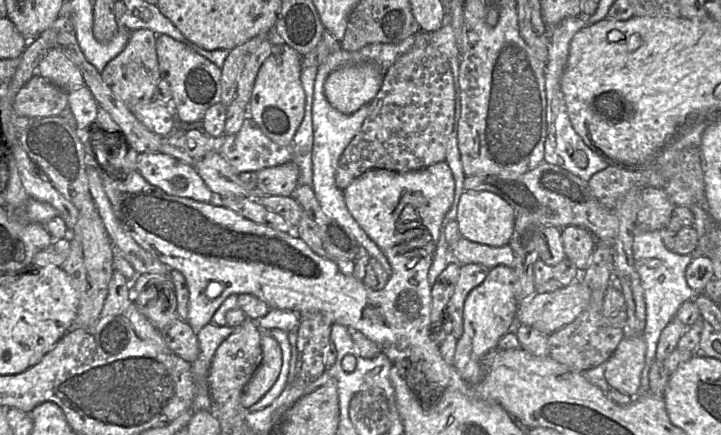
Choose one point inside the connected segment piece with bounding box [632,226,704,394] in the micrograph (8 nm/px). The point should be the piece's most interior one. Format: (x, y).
(662, 273)

